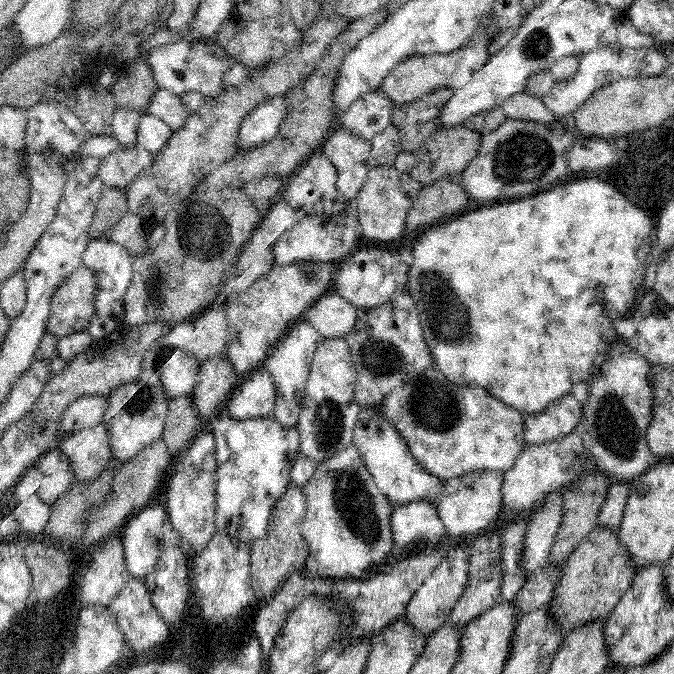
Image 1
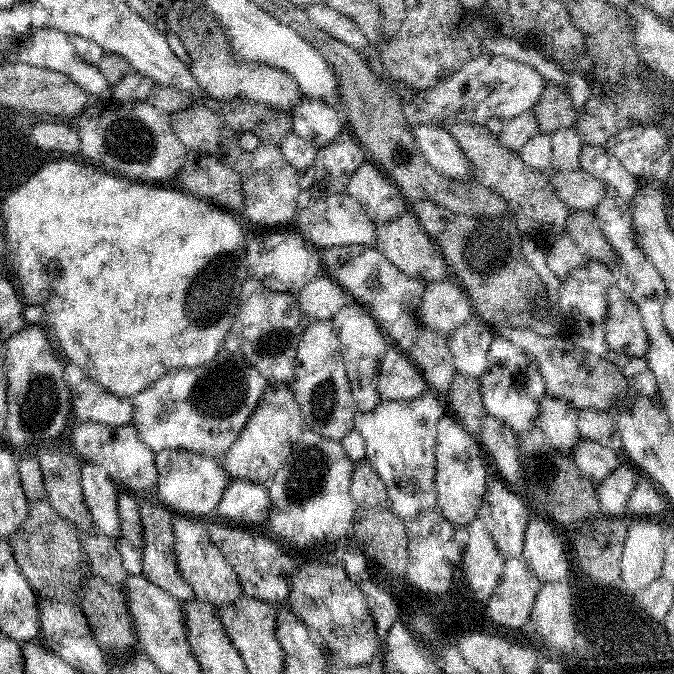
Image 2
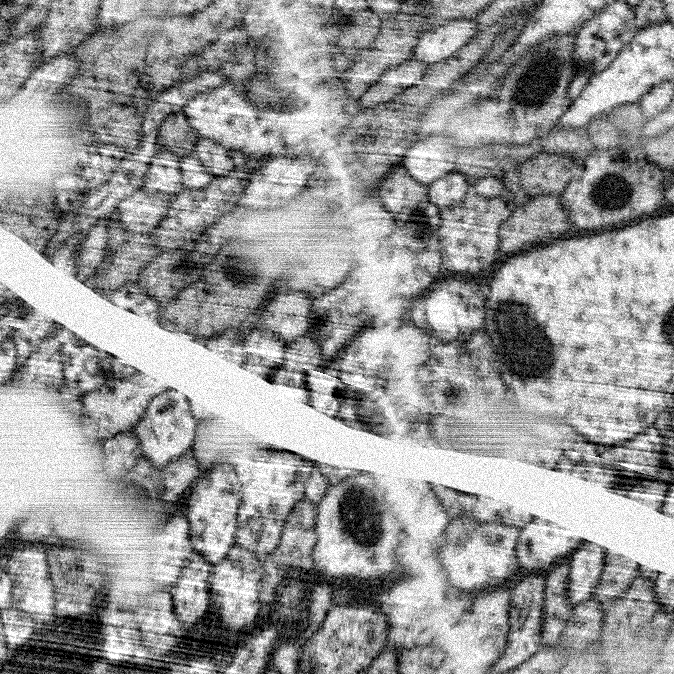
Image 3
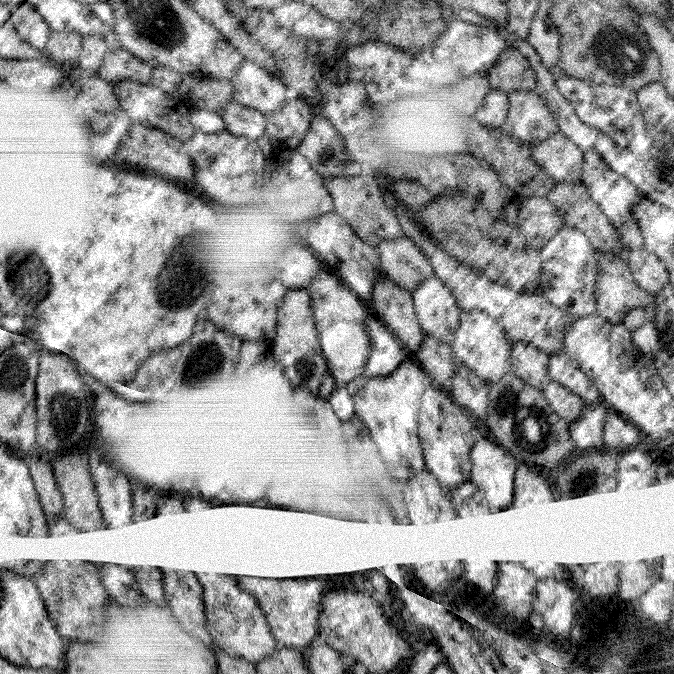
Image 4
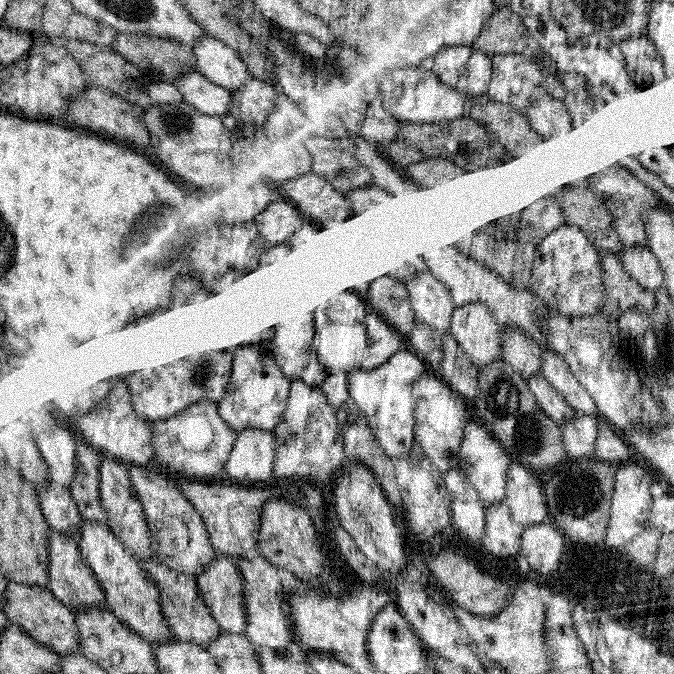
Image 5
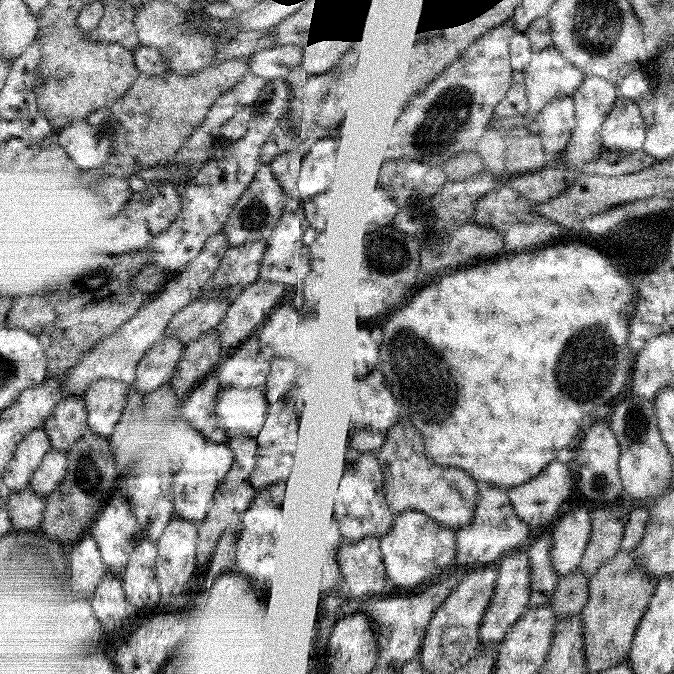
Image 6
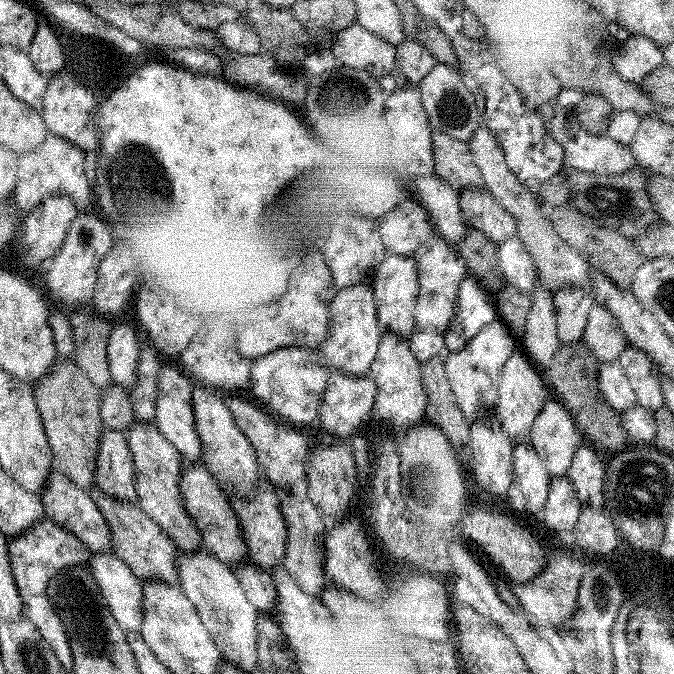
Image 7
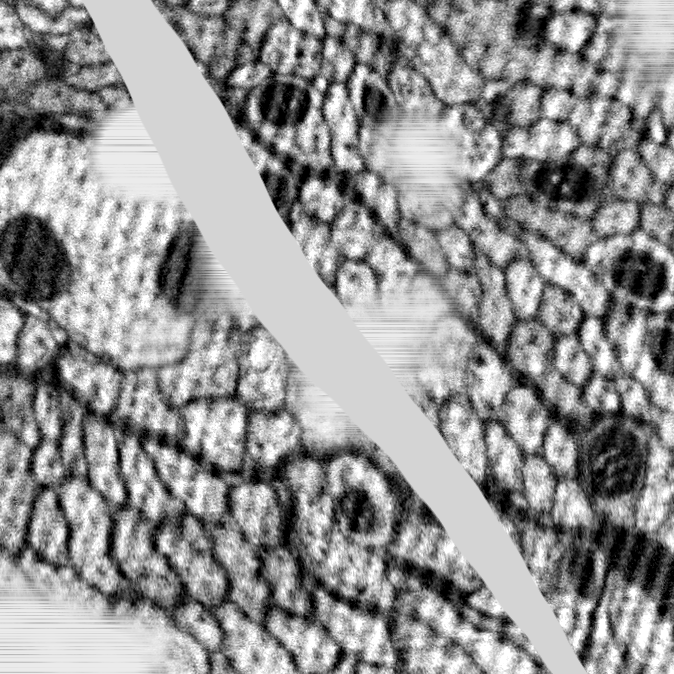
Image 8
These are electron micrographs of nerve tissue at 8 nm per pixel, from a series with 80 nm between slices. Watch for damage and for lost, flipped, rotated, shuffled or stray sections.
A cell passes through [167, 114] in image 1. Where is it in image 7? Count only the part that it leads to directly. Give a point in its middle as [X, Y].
[594, 114]

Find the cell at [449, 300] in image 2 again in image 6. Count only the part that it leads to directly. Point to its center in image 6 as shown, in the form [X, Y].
[203, 314]

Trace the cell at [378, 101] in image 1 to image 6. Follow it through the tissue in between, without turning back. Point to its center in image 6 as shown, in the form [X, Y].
[321, 165]

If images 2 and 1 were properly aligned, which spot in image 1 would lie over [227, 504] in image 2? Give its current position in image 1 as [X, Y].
[428, 520]

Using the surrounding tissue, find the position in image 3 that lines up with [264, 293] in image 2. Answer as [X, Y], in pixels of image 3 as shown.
[468, 344]

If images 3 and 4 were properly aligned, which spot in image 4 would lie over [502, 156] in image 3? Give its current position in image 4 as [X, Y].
[195, 94]

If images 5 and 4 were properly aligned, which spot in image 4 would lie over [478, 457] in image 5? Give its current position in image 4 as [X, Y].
[481, 462]

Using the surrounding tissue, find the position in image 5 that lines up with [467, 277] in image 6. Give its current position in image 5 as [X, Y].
[94, 140]

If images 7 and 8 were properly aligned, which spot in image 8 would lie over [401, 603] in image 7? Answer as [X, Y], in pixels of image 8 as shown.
[357, 636]

